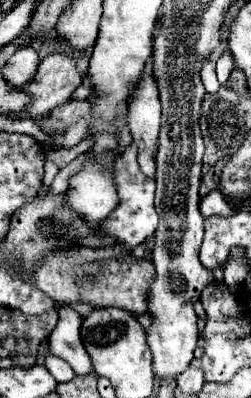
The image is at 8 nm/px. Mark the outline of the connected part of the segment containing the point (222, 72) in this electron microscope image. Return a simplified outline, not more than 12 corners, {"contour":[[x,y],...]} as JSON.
{"contour":[[225,52],[217,60],[217,78],[221,84],[227,82],[235,70],[233,58]]}

